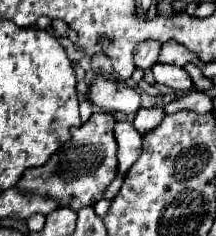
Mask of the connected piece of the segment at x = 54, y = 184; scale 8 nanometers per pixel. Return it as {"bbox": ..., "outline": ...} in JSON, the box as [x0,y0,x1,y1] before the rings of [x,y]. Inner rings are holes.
{"bbox":[16,113,118,211],"outline":[[[94,113],[84,125],[74,127],[70,131],[72,139],[64,147],[60,147],[48,159],[46,165],[28,169],[16,187],[24,191],[50,195],[62,207],[70,207],[74,211],[78,211],[80,207],[94,205],[104,197],[106,187],[112,183],[112,179],[118,173],[118,163],[116,163],[118,145],[114,139],[114,123],[116,123],[114,115]]]}

